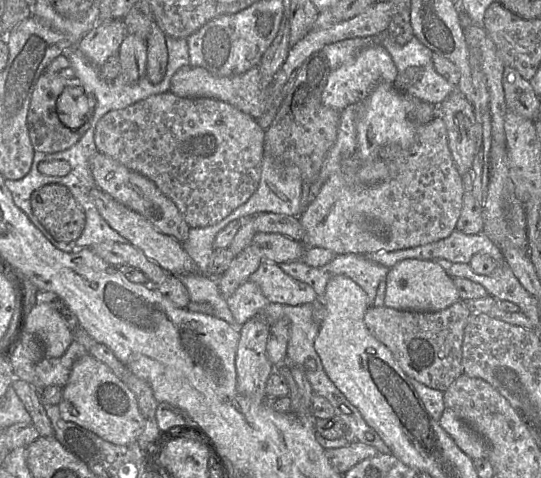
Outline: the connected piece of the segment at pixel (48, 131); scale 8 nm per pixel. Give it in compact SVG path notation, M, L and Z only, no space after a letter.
M47 71L39 77L32 94L27 116L29 138L35 151L43 153L64 151L77 143L90 128L91 120L88 114L83 124L77 129L68 128L58 117L56 104L59 96L67 87L74 86L82 86L82 82L77 77L64 78Z

